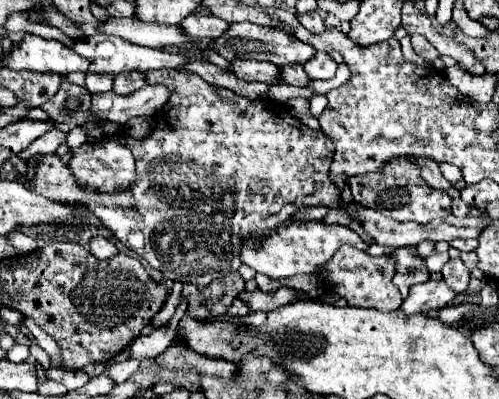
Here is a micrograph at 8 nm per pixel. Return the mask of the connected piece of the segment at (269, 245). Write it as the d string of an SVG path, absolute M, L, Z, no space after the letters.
M308 221L302 225L290 225L290 227L280 227L278 231L272 231L272 235L264 237L260 249L242 247L240 259L242 263L250 265L258 273L264 273L272 279L284 279L284 277L292 277L298 273L318 273L332 259L332 255L340 249L340 245L354 245L360 251L368 249L368 243L364 243L362 237L350 227Z

